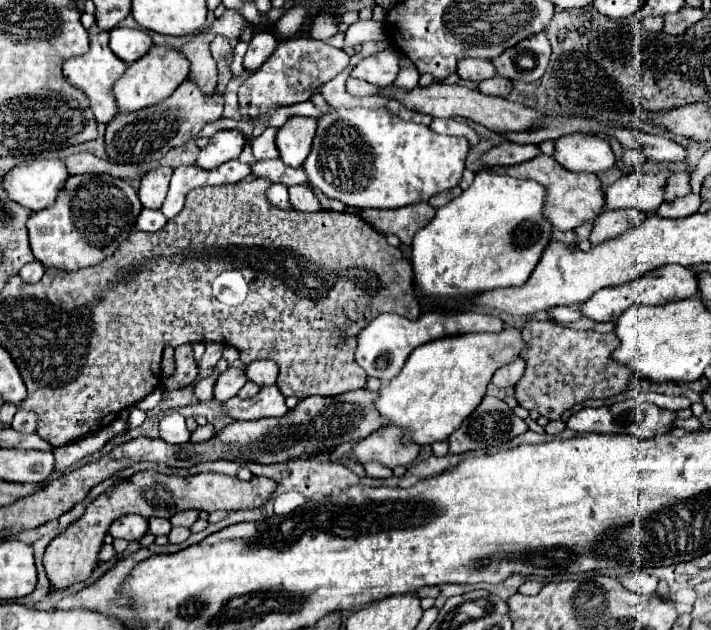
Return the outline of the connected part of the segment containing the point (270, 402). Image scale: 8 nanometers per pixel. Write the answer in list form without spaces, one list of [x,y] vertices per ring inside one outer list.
[[[264,386],[254,398],[242,400],[238,396],[222,402],[222,410],[234,420],[258,420],[268,416],[282,416],[288,412],[284,396],[278,386]]]

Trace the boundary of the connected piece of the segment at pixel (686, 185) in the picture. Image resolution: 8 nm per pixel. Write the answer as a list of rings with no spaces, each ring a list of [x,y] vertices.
[[[678,172],[678,174],[672,174],[672,178],[668,180],[668,186],[664,190],[664,200],[670,202],[678,196],[686,196],[690,194],[690,176],[688,172]]]

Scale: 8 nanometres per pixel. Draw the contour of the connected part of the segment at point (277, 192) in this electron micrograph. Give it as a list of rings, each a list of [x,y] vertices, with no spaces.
[[[273,183],[267,190],[266,196],[270,203],[283,210],[294,210],[289,202],[288,188],[280,183]]]

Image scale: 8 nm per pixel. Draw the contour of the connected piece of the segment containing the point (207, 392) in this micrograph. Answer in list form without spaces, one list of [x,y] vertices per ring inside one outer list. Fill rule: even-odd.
[[[210,376],[210,378],[204,378],[204,380],[198,382],[198,400],[200,400],[200,402],[208,402],[208,400],[214,398],[214,396],[212,396],[214,380],[216,380],[216,378]]]

